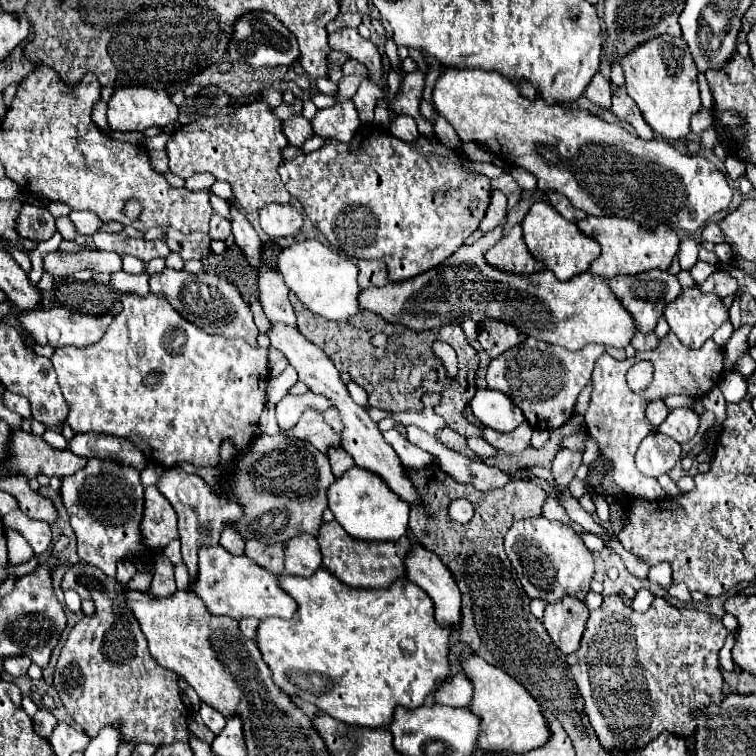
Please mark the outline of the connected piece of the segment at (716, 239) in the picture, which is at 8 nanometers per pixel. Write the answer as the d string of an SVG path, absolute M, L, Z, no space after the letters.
M717 223L707 224L701 233L701 242L710 241L714 244L725 242L724 235L720 232L720 227Z

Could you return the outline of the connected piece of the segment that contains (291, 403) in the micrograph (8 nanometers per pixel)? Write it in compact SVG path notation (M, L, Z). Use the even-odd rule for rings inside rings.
M305 393L305 395L285 395L277 403L277 423L283 431L291 429L297 425L301 415L307 409L321 409L325 411L331 407L331 402L321 395L315 393Z

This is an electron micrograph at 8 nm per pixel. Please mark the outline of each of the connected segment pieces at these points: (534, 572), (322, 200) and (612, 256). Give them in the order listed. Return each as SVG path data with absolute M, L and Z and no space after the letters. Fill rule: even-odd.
M533 517L533 519L517 521L515 525L511 525L509 533L505 535L505 553L509 555L509 561L515 567L517 577L519 577L525 593L531 599L545 599L547 603L553 603L553 601L559 601L565 595L585 599L585 595L589 593L589 583L591 583L593 571L595 571L593 555L583 545L581 537L571 527L563 525L561 521L549 521L545 517Z
M361 125L349 143L325 139L321 149L283 161L279 165L279 175L285 189L291 197L301 201L307 217L327 237L331 247L357 259L379 259L387 263L391 281L405 281L443 263L473 231L477 231L485 217L491 179L467 171L463 159L465 155L461 151L441 143L435 135L431 139L419 135L417 141L407 143L375 125Z
M589 215L583 221L579 221L577 227L601 245L601 255L591 263L589 271L603 279L609 279L615 275L637 275L649 269L667 271L679 247L679 237L669 225L659 225L657 229L649 229L649 227L641 227L639 223L631 219L591 217Z

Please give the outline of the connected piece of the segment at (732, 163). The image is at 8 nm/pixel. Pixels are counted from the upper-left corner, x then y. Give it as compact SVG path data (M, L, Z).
M729 155L724 162L726 173L732 180L738 179L746 174L746 166L743 165L745 163L734 157Z

